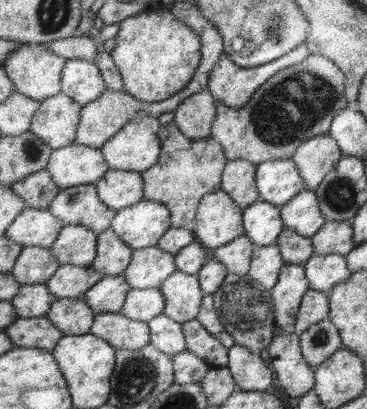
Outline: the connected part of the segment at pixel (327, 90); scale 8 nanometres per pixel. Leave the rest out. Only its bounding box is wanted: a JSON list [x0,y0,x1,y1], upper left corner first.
[212,54,348,165]

